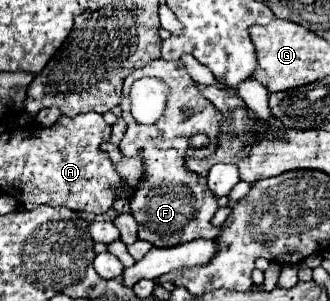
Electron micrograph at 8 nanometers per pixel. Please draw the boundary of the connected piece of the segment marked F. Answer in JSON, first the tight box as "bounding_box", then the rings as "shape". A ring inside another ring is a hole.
{"bounding_box":[120,60,222,248],"shape":[[[152,60],[148,66],[136,70],[132,76],[124,82],[124,92],[130,94],[130,86],[136,80],[136,76],[152,76],[152,72],[160,72],[156,76],[162,76],[164,82],[170,88],[168,104],[164,114],[154,124],[138,124],[130,114],[130,102],[122,102],[124,120],[128,124],[128,130],[120,142],[120,150],[124,156],[142,156],[146,162],[144,178],[130,200],[132,216],[138,222],[138,238],[148,240],[158,248],[168,248],[176,244],[184,244],[196,238],[216,238],[222,228],[216,228],[210,224],[214,212],[218,210],[216,196],[206,188],[206,180],[188,172],[184,166],[186,156],[204,158],[216,150],[218,142],[218,126],[220,126],[220,112],[200,94],[192,78],[188,76],[184,64],[180,60],[166,62],[166,60]],[[186,110],[192,110],[192,114],[186,114]],[[196,134],[206,134],[208,144],[204,148],[194,148],[190,138]]]}

